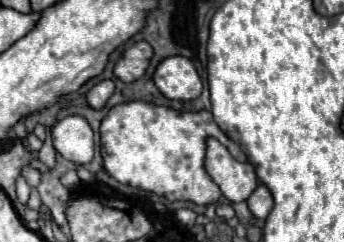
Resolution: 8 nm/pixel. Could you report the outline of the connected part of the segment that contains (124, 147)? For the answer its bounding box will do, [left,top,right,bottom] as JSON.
[100,100,246,206]

